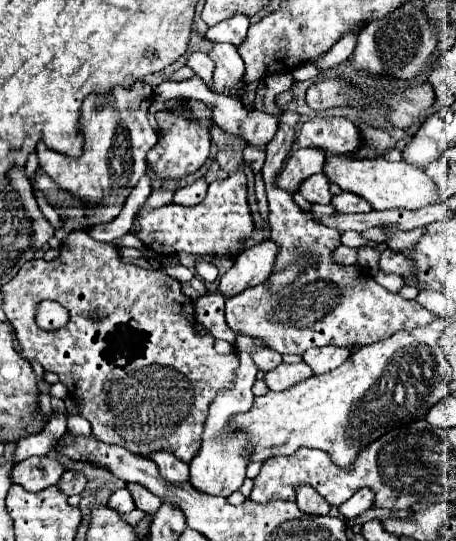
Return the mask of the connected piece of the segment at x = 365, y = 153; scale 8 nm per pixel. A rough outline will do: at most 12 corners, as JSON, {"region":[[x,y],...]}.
{"region":[[363,126],[357,158],[377,158],[393,144],[387,132]]}

